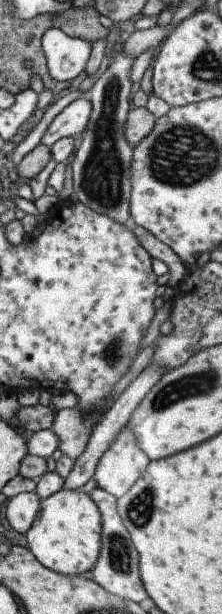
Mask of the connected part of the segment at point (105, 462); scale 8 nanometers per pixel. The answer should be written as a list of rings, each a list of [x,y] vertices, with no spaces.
[[[126,422],[100,455],[92,479],[97,487],[118,498],[133,485],[148,461]]]

